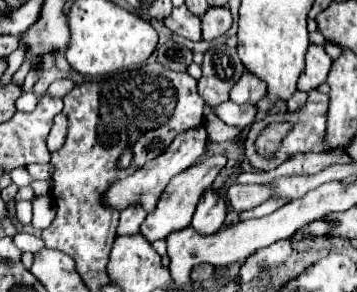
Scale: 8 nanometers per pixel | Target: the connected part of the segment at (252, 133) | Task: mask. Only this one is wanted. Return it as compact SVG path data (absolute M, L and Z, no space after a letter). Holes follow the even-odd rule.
M317 89L315 91L309 91L309 97L307 97L307 103L297 109L297 111L281 111L281 113L271 113L267 115L263 121L255 121L251 127L249 127L249 133L247 133L247 139L245 139L245 157L249 159L251 167L253 169L259 169L259 171L271 171L271 169L277 169L283 161L287 161L291 155L295 153L325 153L327 151L327 145L323 145L323 137L327 135L327 109L329 109L329 95L325 93L319 93ZM271 121L295 121L295 127L293 131L285 137L281 149L277 151L277 155L273 159L263 159L261 155L255 153L255 139L259 135L259 131L271 123Z

